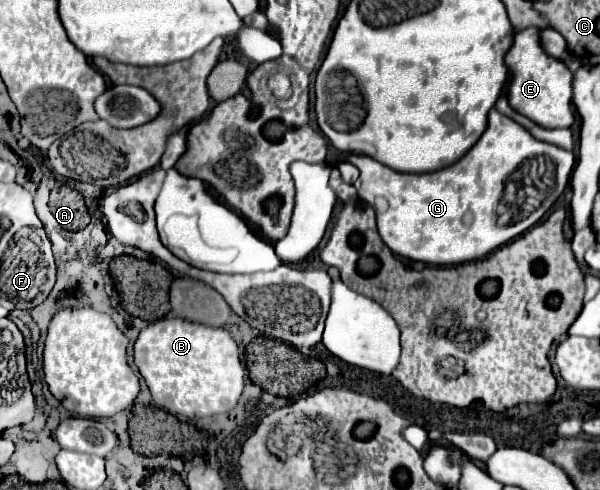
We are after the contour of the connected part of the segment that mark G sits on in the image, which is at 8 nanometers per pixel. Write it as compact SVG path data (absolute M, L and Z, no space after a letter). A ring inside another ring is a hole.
M491 109L487 117L487 129L481 135L481 139L469 149L469 153L445 169L415 175L415 173L393 171L367 155L351 153L349 161L357 165L357 169L361 171L361 177L357 179L354 186L358 196L375 209L377 229L383 243L399 257L423 261L429 265L459 265L459 263L475 261L489 255L497 247L505 245L513 237L525 233L557 201L573 169L571 151L565 151L551 143L537 141L525 127L501 115L497 109ZM539 155L545 155L543 159L551 167L549 169L551 179L545 179L547 177L545 173L537 177L539 187L535 185L535 181L531 181L527 187L523 185L523 189L515 189L513 193L507 195L507 183L511 179L519 179L517 167L525 159L529 163L531 161L535 163ZM377 199L385 199L385 207L381 207ZM497 215L501 223L509 223L509 225L499 225Z

